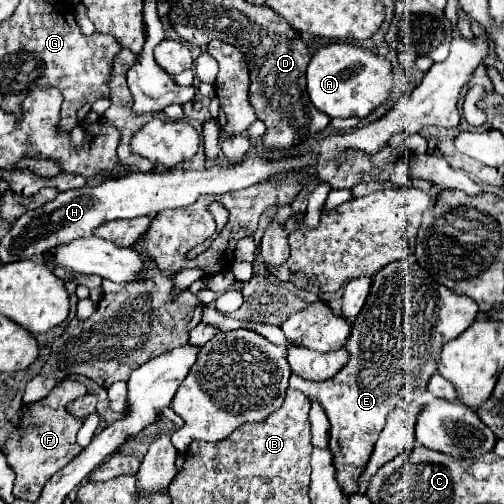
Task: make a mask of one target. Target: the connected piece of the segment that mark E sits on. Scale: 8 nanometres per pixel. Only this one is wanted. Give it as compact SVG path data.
M414 256L400 262L390 262L374 274L366 304L352 324L352 334L346 342L350 352L348 364L336 376L322 382L306 380L294 374L290 376L290 386L304 392L308 398L316 398L330 420L330 452L334 454L336 480L346 496L356 492L356 480L372 454L388 412L400 400L412 398L414 394L422 394L426 390L428 378L436 372L442 346L460 336L476 320L476 316L478 306L472 298L440 286L424 268L420 268Z

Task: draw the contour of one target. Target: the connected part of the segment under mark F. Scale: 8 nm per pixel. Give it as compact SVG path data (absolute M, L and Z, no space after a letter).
M64 378L40 402L36 402L32 406L22 406L20 426L14 432L16 438L6 438L6 442L2 446L2 454L8 462L8 466L16 472L16 482L14 482L16 498L34 502L40 496L48 478L54 476L74 456L78 456L82 452L82 446L76 442L76 432L80 430L84 420L70 414L68 404L80 396L86 396L86 394L88 394L88 390L82 382Z

